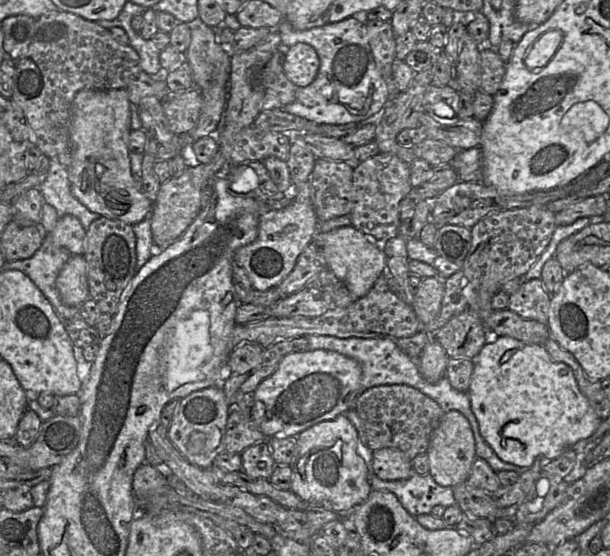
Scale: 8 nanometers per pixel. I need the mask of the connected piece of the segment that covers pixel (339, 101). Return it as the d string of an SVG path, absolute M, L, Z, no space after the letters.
M351 16L321 27L297 30L283 18L276 29L281 35L282 47L289 48L297 43L307 43L316 50L320 59L320 67L315 80L306 87L298 87L295 101L284 106L282 110L317 124L332 125L361 122L383 110L389 100L387 82L376 66L364 24Z

